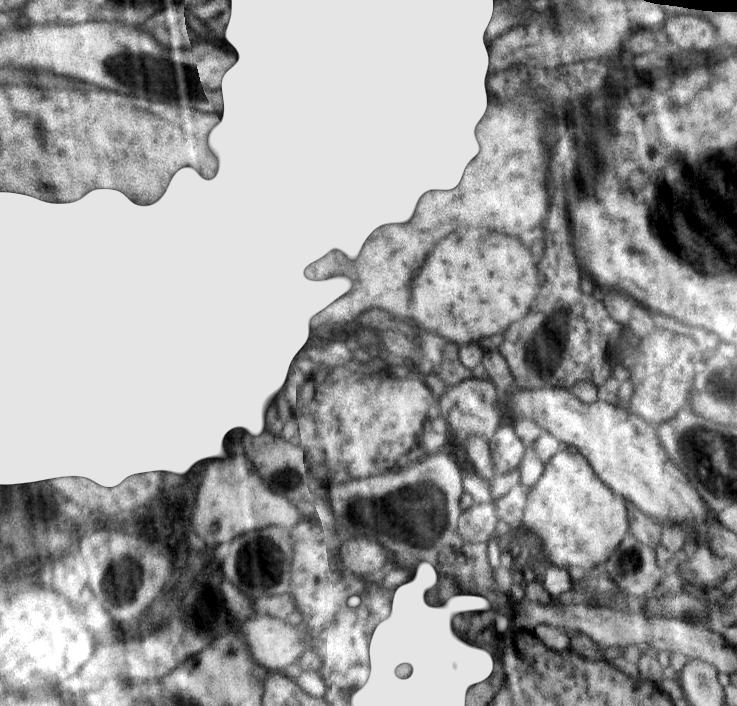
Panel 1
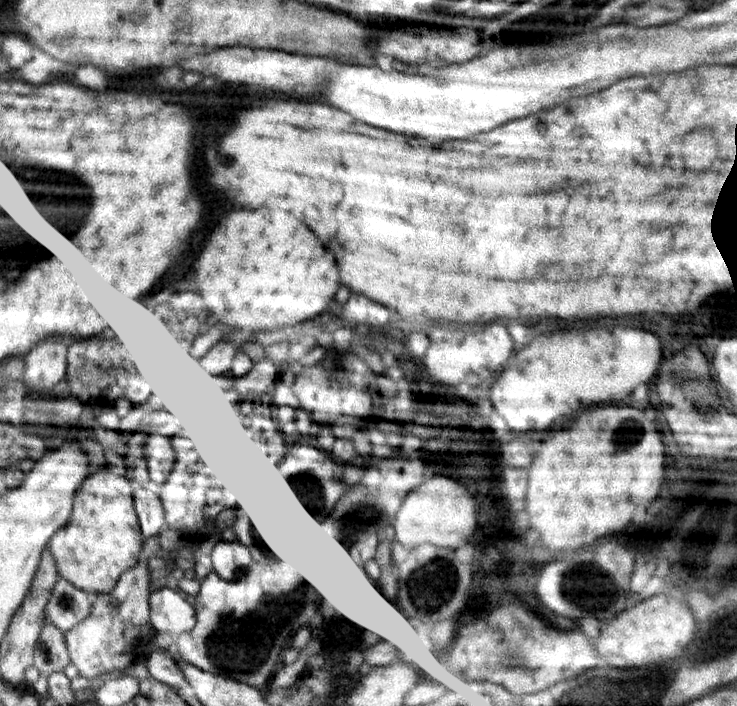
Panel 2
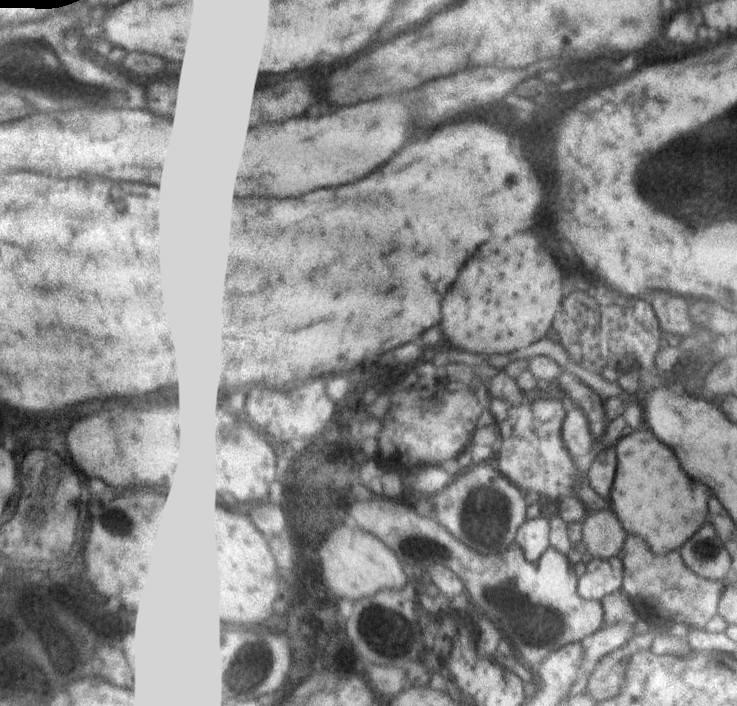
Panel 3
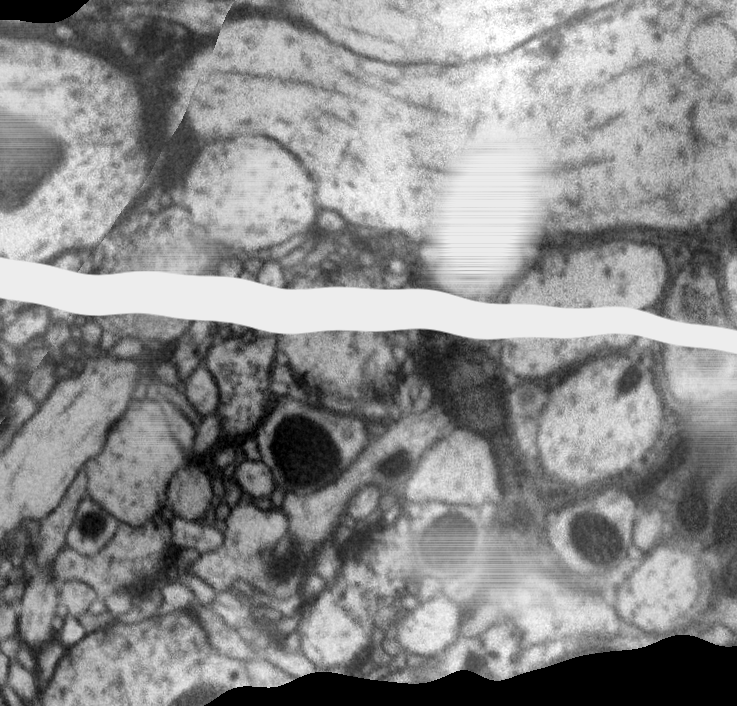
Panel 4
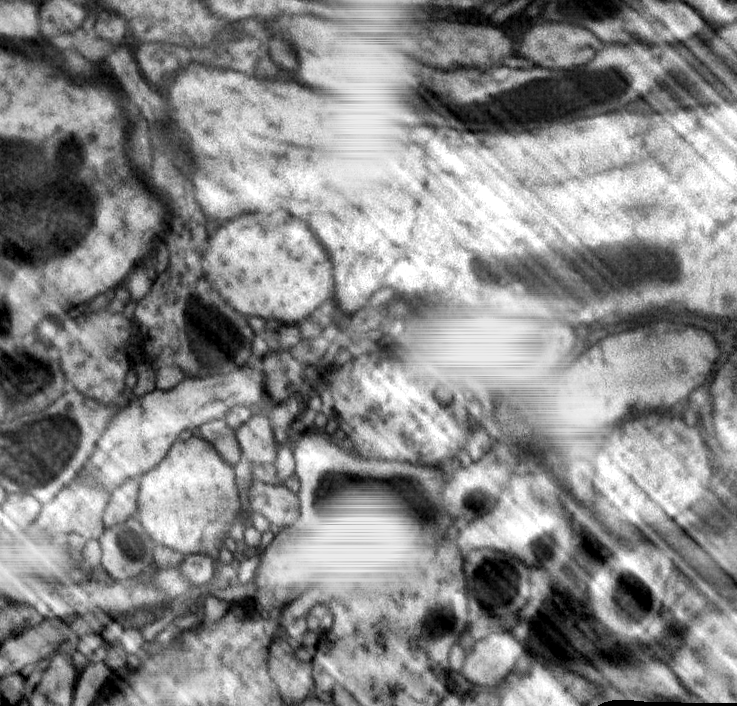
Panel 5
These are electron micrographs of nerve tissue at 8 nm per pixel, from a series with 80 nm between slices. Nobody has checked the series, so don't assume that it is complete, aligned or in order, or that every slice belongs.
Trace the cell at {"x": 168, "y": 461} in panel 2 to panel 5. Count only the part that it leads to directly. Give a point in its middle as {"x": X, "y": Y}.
{"x": 259, "y": 446}

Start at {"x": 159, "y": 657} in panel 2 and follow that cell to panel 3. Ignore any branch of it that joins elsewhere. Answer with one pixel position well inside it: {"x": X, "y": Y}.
{"x": 608, "y": 640}

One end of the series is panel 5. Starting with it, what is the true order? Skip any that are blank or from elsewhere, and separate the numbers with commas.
5, 1, 4, 3, 2

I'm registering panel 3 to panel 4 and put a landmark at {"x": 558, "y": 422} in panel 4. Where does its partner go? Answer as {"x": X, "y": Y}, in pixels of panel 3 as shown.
{"x": 246, "y": 549}

